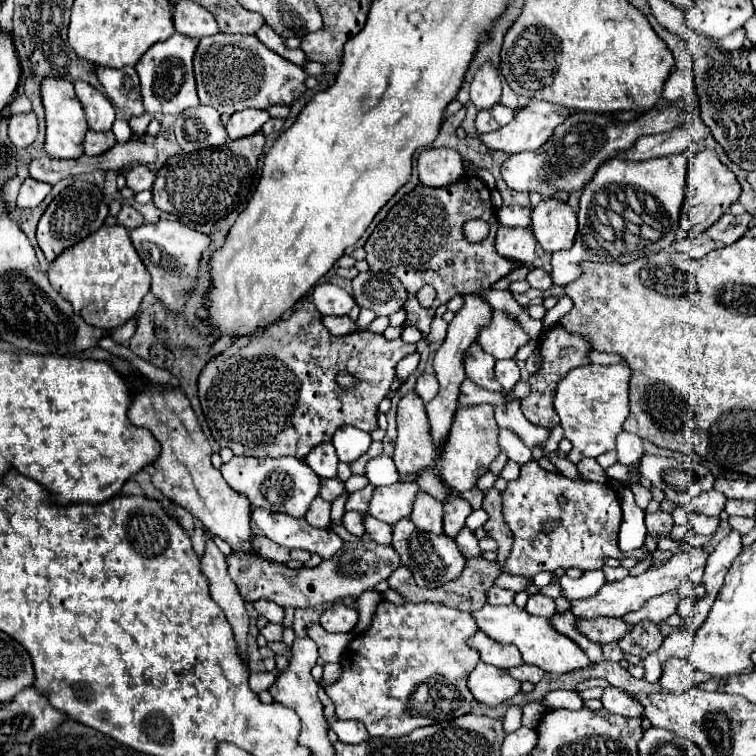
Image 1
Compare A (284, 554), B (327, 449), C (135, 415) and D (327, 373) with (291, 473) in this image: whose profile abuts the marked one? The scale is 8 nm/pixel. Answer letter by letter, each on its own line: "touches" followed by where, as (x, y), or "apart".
A: apart
B: touches (312, 469)
C: touches (235, 488)
D: touches (270, 457)

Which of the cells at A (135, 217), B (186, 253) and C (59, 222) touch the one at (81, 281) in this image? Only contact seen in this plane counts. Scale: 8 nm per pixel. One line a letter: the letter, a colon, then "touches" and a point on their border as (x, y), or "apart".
A: touches (123, 226)
B: touches (140, 259)
C: touches (76, 243)

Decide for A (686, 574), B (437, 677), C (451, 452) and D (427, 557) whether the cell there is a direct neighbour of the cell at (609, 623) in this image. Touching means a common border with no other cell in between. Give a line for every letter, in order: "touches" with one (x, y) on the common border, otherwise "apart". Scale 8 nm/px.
A: touches (600, 616)
B: apart
C: apart
D: apart

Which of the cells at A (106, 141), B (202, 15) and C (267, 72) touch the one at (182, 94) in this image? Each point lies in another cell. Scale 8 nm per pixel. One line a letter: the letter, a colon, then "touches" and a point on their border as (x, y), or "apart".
A: apart
B: touches (187, 36)
C: touches (193, 73)

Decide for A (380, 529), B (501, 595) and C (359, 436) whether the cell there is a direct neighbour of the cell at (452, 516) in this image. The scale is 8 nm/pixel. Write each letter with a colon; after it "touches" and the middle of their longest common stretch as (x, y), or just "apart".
A: apart
B: apart
C: apart

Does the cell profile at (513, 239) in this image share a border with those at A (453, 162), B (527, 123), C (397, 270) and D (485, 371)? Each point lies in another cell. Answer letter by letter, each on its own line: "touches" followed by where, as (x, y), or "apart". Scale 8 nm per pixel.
A: apart
B: apart
C: touches (498, 251)
D: apart

